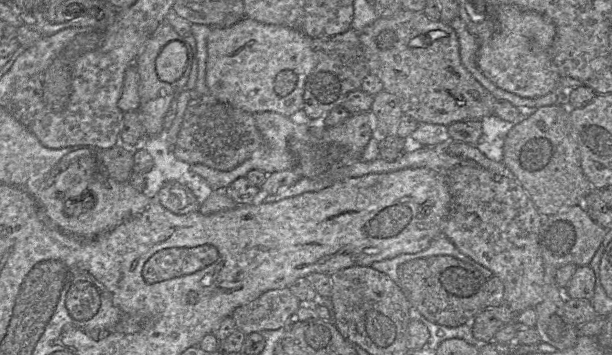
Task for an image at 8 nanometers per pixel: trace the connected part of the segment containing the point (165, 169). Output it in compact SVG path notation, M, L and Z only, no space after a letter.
M168 133L144 137L133 149L144 149L153 157L154 166L145 174L146 185L143 194L156 197L159 190L169 182L177 182L188 187L199 204L202 204L214 191L208 182L194 173L191 165L178 160L169 144Z

